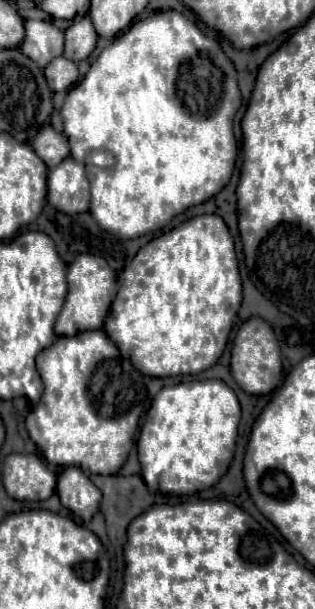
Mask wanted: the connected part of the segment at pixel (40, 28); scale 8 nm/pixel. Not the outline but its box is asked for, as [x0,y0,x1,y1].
[23,20,63,68]

